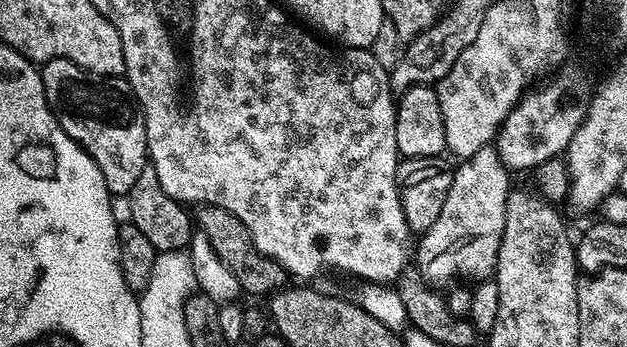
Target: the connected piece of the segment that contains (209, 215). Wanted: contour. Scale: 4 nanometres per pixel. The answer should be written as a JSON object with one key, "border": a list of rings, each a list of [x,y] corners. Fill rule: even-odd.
{"border":[[[205,205],[197,213],[200,214],[195,214],[194,221],[199,232],[204,233],[206,239],[210,239],[210,247],[214,247],[218,259],[222,259],[222,263],[226,263],[226,267],[234,271],[234,279],[238,279],[245,294],[253,293],[256,297],[267,298],[269,295],[279,293],[289,284],[290,274],[277,261],[257,251],[252,243],[250,231],[246,231],[238,215],[230,215],[230,211],[217,205]]]}

